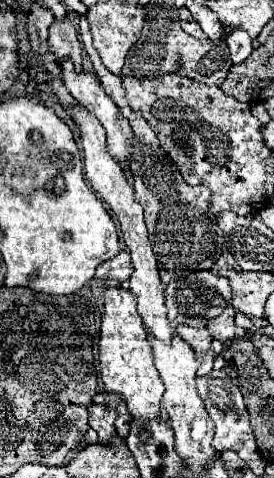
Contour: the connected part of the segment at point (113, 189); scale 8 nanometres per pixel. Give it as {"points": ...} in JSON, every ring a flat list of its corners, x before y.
{"points":[[73,109,73,119,81,129,81,143,83,143,83,159,85,159,85,177,91,181,93,189,101,195,101,199,111,207,117,221,121,223,121,233,125,239,125,245,131,251,131,263,135,267,131,279,129,279,129,291,137,297,137,311,145,323,145,327,153,333,155,339,161,339,163,343,171,343,173,329,167,319,167,307,165,307,165,289,159,279,157,259,151,251,151,243,147,239,147,229,143,221,143,207,135,201,133,187,123,177,123,169,115,163,115,159,109,155,105,147,105,131,101,123,85,109]]}

